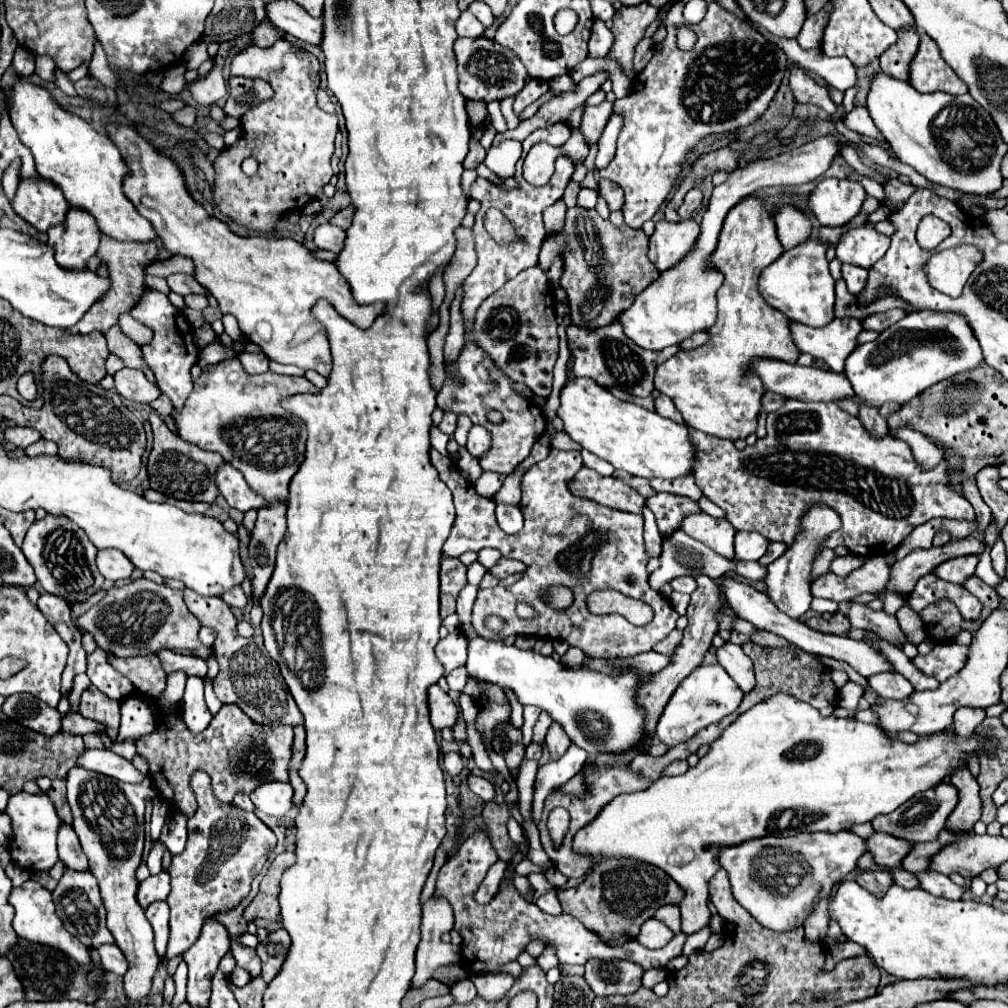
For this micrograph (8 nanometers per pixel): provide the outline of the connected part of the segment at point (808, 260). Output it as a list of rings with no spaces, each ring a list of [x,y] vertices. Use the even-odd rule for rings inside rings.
[[[804,241],[802,245],[784,251],[766,271],[762,271],[758,287],[766,303],[792,321],[824,327],[834,319],[834,279],[826,261],[826,245],[820,241]]]

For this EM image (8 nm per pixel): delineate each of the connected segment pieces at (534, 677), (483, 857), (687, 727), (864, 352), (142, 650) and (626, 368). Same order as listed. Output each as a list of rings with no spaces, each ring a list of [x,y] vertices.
[[[466,583],[462,593],[456,599],[460,625],[466,625],[470,643],[468,643],[468,661],[466,669],[470,677],[492,681],[500,687],[510,687],[522,705],[536,705],[552,715],[570,739],[588,751],[590,757],[598,753],[620,753],[644,741],[642,719],[644,711],[636,703],[636,675],[602,675],[588,669],[572,671],[562,663],[556,663],[552,657],[540,655],[538,651],[520,651],[514,645],[504,645],[502,641],[486,641],[476,635],[470,625],[472,603],[476,599],[478,587]]]
[[[474,833],[464,841],[460,851],[450,857],[452,863],[446,863],[436,879],[434,897],[446,899],[454,909],[454,929],[462,935],[462,959],[460,965],[468,967],[472,973],[500,973],[500,967],[516,961],[516,957],[526,949],[530,941],[544,941],[546,945],[554,947],[556,957],[560,963],[568,965],[584,965],[590,957],[598,959],[624,959],[642,965],[644,971],[648,969],[662,969],[666,963],[678,955],[682,955],[682,947],[686,943],[686,933],[676,933],[664,947],[648,949],[640,941],[628,941],[620,947],[604,945],[594,933],[584,929],[584,925],[570,917],[570,915],[548,915],[538,905],[528,905],[526,899],[514,889],[512,879],[504,881],[496,897],[488,905],[478,905],[472,899],[472,893],[478,889],[482,879],[486,877],[488,869],[498,861],[498,855],[484,833]]]
[[[700,665],[678,685],[674,695],[670,697],[668,705],[664,707],[658,719],[656,737],[668,747],[676,747],[678,743],[684,743],[694,737],[706,725],[718,723],[732,711],[736,711],[742,701],[742,695],[742,689],[734,683],[734,679],[726,673],[722,665]]]
[[[914,311],[914,313],[908,313],[904,319],[900,319],[894,327],[888,327],[886,331],[882,331],[876,341],[858,345],[844,363],[844,375],[854,387],[852,399],[856,401],[856,405],[882,407],[888,401],[906,405],[924,389],[932,387],[934,383],[950,379],[958,373],[970,371],[978,367],[982,361],[984,359],[982,359],[980,345],[964,317],[958,317],[954,313],[940,313],[940,311]]]
[[[144,577],[134,579],[118,589],[108,589],[108,595],[100,603],[78,617],[78,625],[96,639],[100,649],[116,657],[148,655],[160,649],[194,653],[204,659],[210,653],[210,649],[198,639],[200,621],[184,605],[182,591],[168,589],[166,585],[158,585]]]
[[[618,319],[600,329],[586,329],[570,323],[566,327],[566,337],[568,337],[568,349],[572,353],[570,371],[576,377],[590,377],[590,379],[596,379],[602,387],[618,387],[636,397],[648,397],[652,393],[656,367],[680,351],[678,347],[648,351],[634,345],[634,341],[630,341],[622,333],[622,323]]]

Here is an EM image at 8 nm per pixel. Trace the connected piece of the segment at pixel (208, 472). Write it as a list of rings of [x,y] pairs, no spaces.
[[[156,411],[150,413],[148,421],[152,427],[152,435],[154,435],[154,445],[152,445],[152,451],[148,455],[148,463],[146,463],[150,487],[154,491],[160,491],[160,493],[174,497],[174,499],[214,503],[214,499],[218,497],[218,489],[212,481],[212,473],[216,473],[216,467],[224,459],[218,453],[204,451],[198,445],[188,443],[182,437],[178,437],[176,433],[172,433]]]

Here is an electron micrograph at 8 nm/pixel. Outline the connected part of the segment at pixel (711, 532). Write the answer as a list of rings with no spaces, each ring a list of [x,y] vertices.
[[[690,513],[686,521],[682,521],[680,529],[694,537],[696,541],[702,541],[722,557],[734,559],[734,533],[736,529],[726,519],[714,519],[706,513]]]

